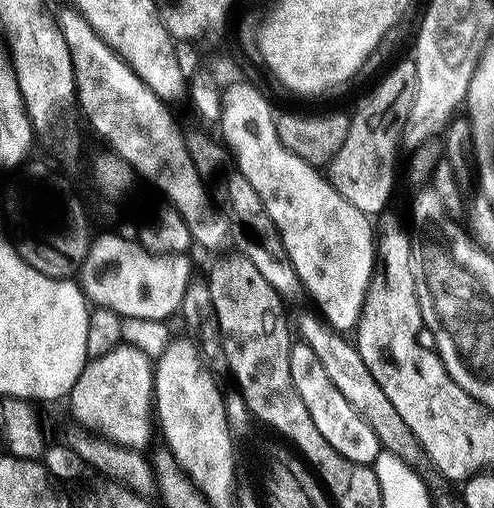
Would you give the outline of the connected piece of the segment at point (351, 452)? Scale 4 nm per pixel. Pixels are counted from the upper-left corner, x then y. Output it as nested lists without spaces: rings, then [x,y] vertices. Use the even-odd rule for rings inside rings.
[[[297,342],[289,349],[289,361],[291,362],[291,378],[295,382],[295,390],[299,390],[299,398],[303,398],[303,406],[307,406],[307,411],[311,413],[311,419],[315,422],[315,427],[319,429],[319,434],[343,454],[343,458],[351,458],[351,462],[356,464],[372,465],[377,461],[377,455],[383,451],[379,438],[375,438],[375,430],[359,418],[355,406],[339,394],[335,382],[327,378],[327,370],[323,370],[323,362],[315,358],[315,350],[311,346]]]

